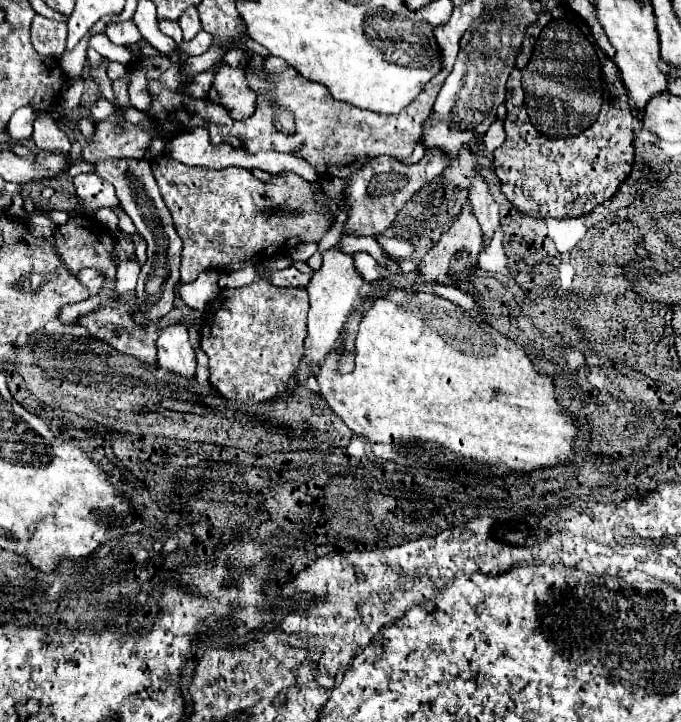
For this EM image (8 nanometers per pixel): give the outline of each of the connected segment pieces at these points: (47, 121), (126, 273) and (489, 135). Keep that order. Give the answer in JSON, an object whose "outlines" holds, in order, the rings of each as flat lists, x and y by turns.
{"outlines":[[[50,113,36,118,33,124,32,139,42,151,64,153,64,150,70,150,68,136,58,128,56,120,50,116]],[[122,262,122,264,118,264,116,288,114,288,116,294,112,298,122,298,126,292,134,290,138,274,140,274,140,266,136,262]],[[496,120,496,122,488,128,488,132,484,134,482,142,484,142,484,148,486,148,488,152,494,152,496,148,500,148,500,146,504,144,504,138,506,138,506,134,504,134,504,122,502,122,502,120]]]}

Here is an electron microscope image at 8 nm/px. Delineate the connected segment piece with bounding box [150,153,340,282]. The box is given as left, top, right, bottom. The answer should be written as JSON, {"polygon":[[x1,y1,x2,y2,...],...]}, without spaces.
{"polygon":[[166,153,150,160,160,194,182,238,180,282,192,282,204,270,228,270,232,266,258,266,270,256,286,256,302,242,320,242,338,216,338,204,324,196,332,216,314,200,312,182,294,172,274,174,270,182,258,180,246,168,188,168]]}

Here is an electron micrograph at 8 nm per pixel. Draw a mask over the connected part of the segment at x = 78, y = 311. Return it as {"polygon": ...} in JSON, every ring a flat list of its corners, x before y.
{"polygon":[[90,296,88,300,82,300,82,302,76,302,76,304,66,304,60,308,58,312,58,320,62,324,74,324,80,316,96,310,100,306,96,306,96,296]]}

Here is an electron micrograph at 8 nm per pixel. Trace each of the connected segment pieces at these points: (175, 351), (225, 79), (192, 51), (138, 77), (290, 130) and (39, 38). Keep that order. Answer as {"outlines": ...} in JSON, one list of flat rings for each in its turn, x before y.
{"outlines":[[[174,324,162,330,158,338,158,366,172,374,192,380,196,376,194,348,188,340,188,328,184,324]],[[226,64,216,72,208,100,224,106,234,120,246,120,256,112,256,92,250,88,244,70]],[[200,32,196,38,192,38,190,42,182,42,182,50,188,54,188,56,200,56,204,54,208,48,212,46,212,36,208,32]],[[136,70,132,72,132,78,130,78,130,104,136,108,136,110,144,110,148,112,150,104,152,104,152,96,148,92,148,78,142,70]],[[276,108,274,112,274,124,276,124,276,130,282,132,282,134,288,134,292,136,296,130,294,130,294,116,290,110,284,110,284,108]],[[36,16,30,26,30,40,38,54,60,58,66,50,66,36,68,28,62,22,52,22,48,18]]]}

